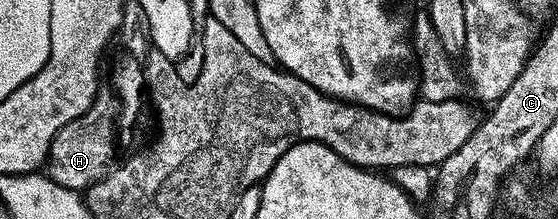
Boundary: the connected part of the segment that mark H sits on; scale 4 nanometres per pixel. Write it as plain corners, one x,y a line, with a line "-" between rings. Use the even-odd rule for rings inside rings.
99,94
97,101
76,121
64,125
50,146
48,177
69,191
85,193
115,170
120,130
120,104
113,94

